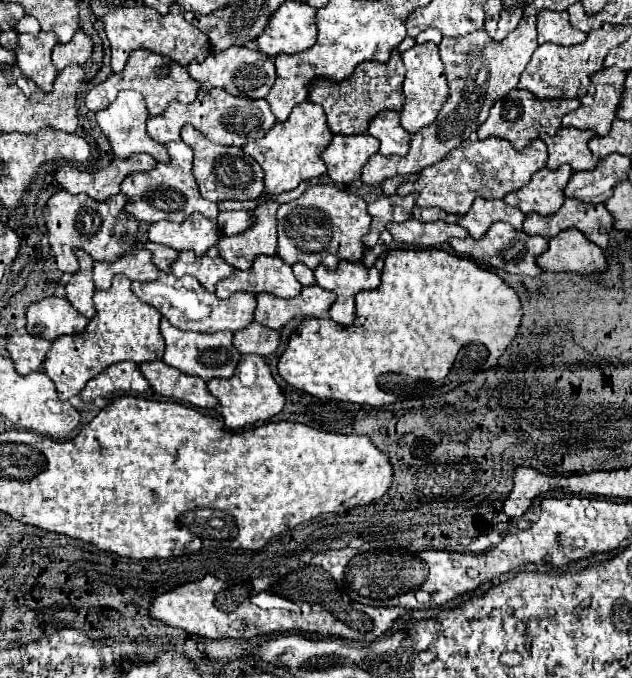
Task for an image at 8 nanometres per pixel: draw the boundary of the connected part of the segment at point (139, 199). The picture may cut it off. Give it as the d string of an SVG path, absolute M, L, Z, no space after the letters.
M169 142L165 144L169 152L169 162L157 162L157 166L149 172L137 172L129 174L125 182L121 182L121 192L127 196L125 212L133 214L139 222L159 222L159 220L171 220L171 222L183 222L193 212L203 214L205 218L215 220L219 214L219 208L215 202L209 202L201 198L199 186L191 174L193 164L193 150L185 142Z

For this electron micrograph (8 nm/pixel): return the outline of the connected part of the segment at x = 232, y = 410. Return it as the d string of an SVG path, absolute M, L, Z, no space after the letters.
M253 354L241 356L241 362L237 364L233 378L211 378L207 382L207 388L219 400L219 412L221 412L225 424L233 430L243 428L247 424L267 422L275 414L279 414L285 404L285 394L273 380L269 366L265 364L265 360L261 356L253 356Z

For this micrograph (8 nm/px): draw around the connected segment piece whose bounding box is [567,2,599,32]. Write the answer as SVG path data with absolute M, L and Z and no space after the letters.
M581 2L569 6L567 12L569 12L569 16L571 16L571 26L577 28L577 30L581 30L581 32L591 32L593 28L599 26L599 24L595 24L595 16L587 16L587 14L585 14Z

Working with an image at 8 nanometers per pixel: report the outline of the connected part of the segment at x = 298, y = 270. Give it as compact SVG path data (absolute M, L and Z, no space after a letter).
M295 264L293 266L293 272L295 272L295 278L303 284L303 286L309 286L309 284L315 284L315 278L313 278L313 270L307 268L305 264Z

